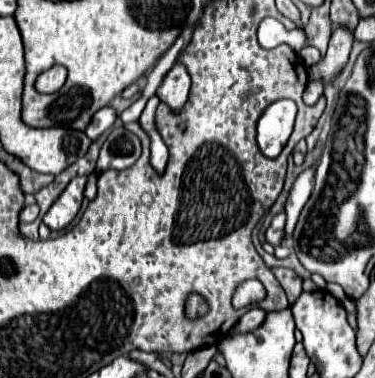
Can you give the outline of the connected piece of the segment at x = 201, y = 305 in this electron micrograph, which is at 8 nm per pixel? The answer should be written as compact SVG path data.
M189 295L187 299L187 315L189 317L199 317L207 313L207 303L199 295Z

